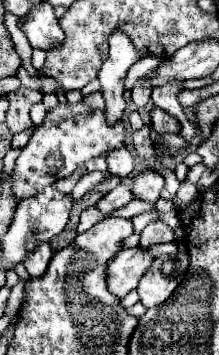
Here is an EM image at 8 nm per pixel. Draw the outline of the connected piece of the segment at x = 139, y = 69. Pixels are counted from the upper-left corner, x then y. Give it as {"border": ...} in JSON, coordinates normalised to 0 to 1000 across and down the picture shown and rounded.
{"border":[[[667,158],[662,163],[635,166],[589,194],[566,245],[575,254],[603,254],[621,231],[680,200],[717,192],[735,175],[735,166],[708,158]]]}

